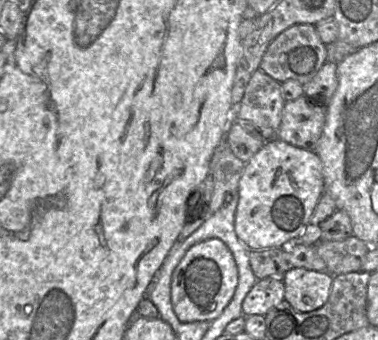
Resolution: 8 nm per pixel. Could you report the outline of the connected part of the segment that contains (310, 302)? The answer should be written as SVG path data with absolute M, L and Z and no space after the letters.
M291 266L283 275L284 299L299 312L310 312L328 300L334 275Z

